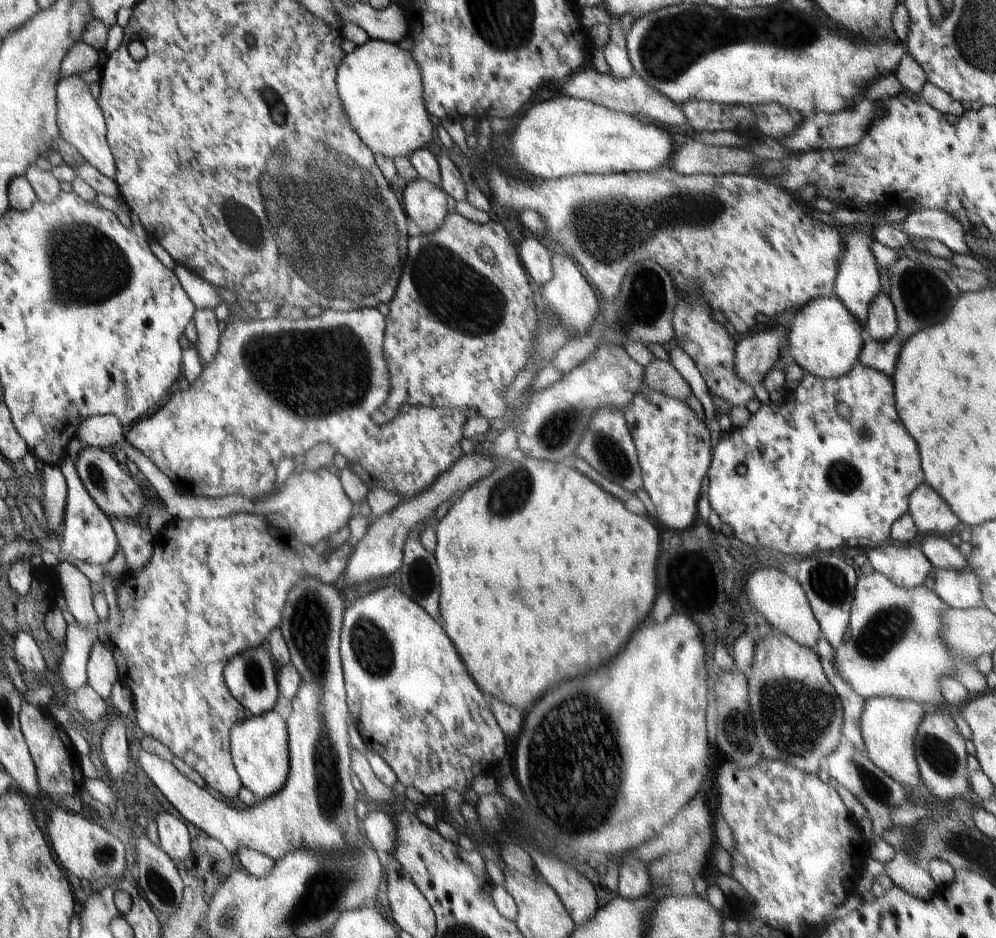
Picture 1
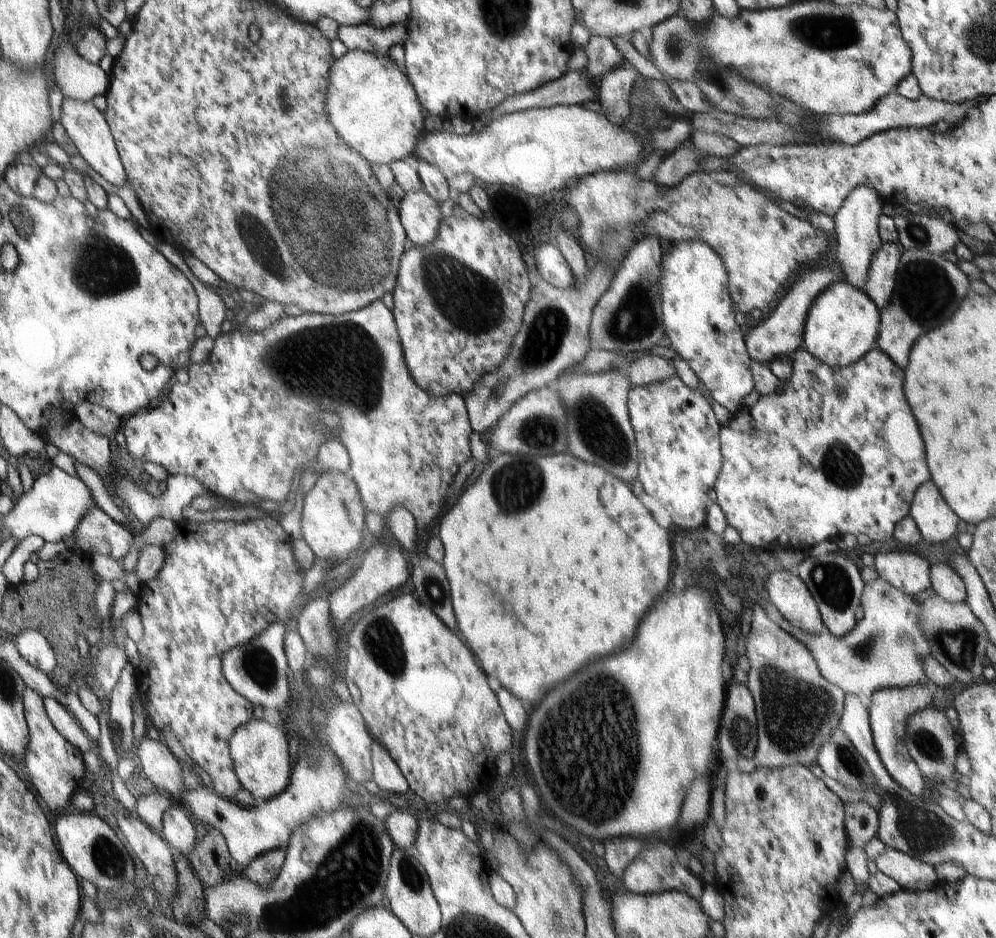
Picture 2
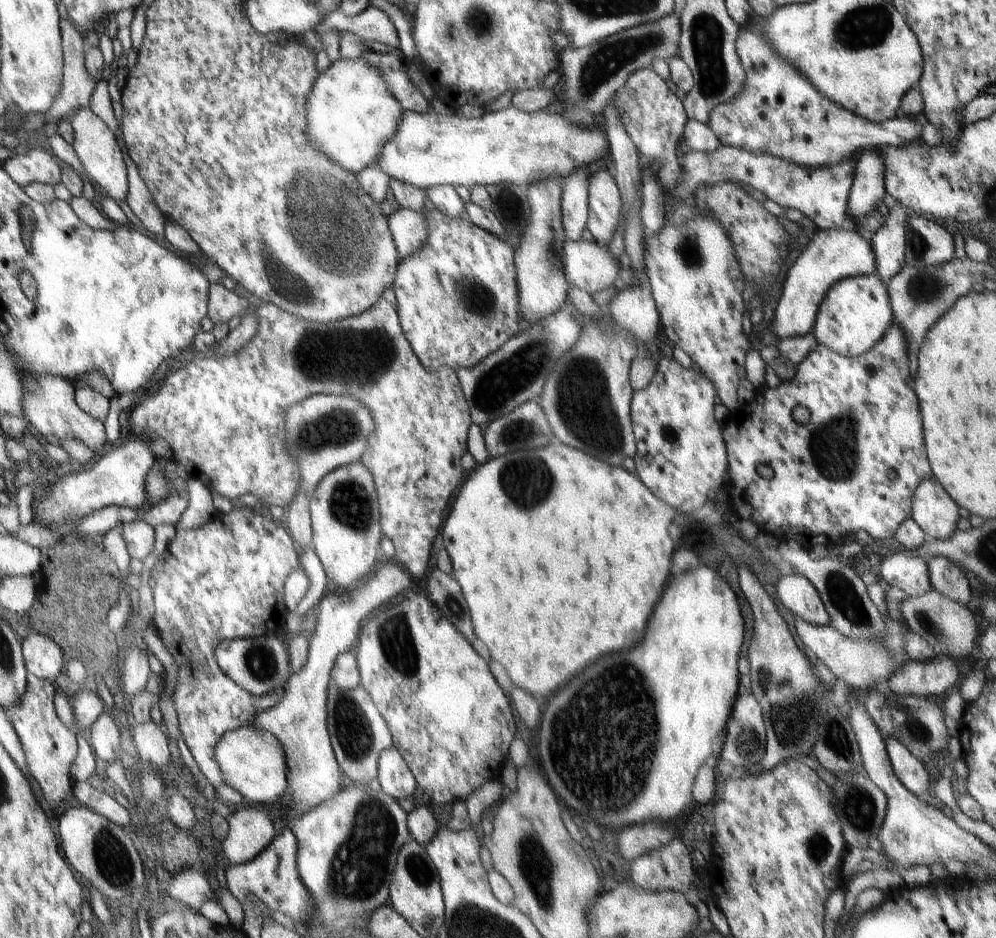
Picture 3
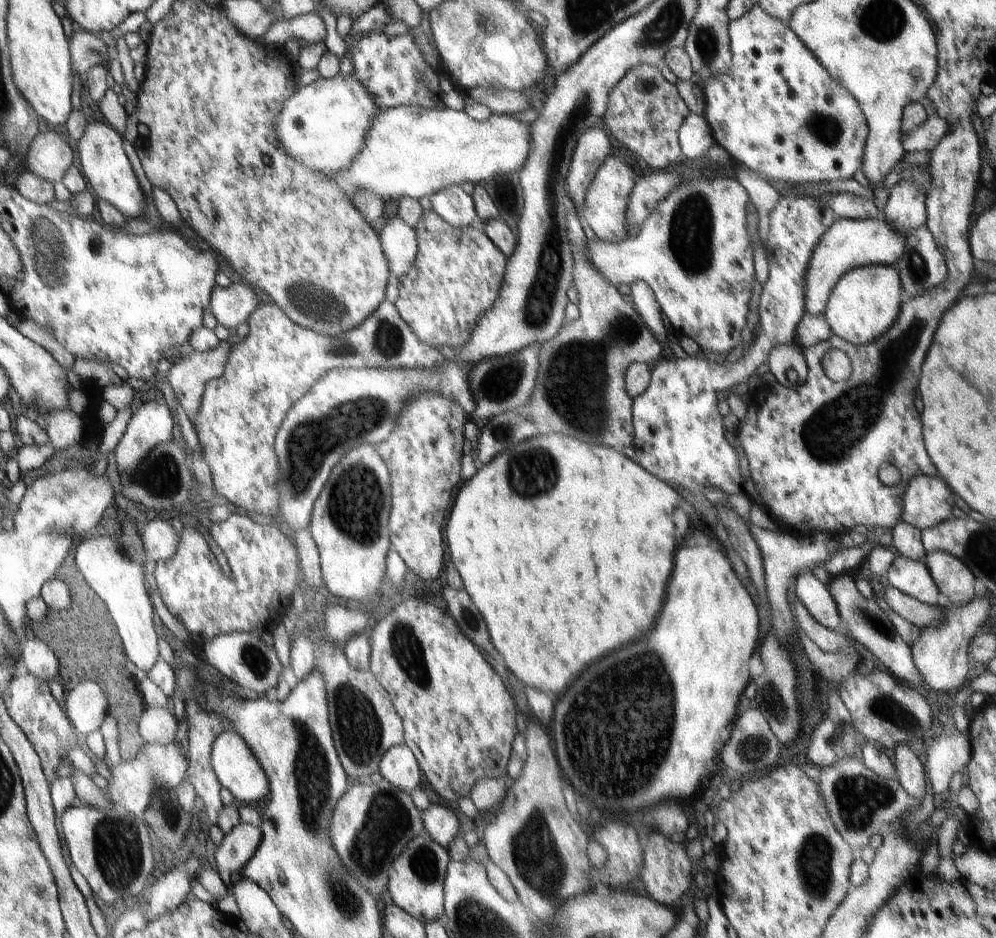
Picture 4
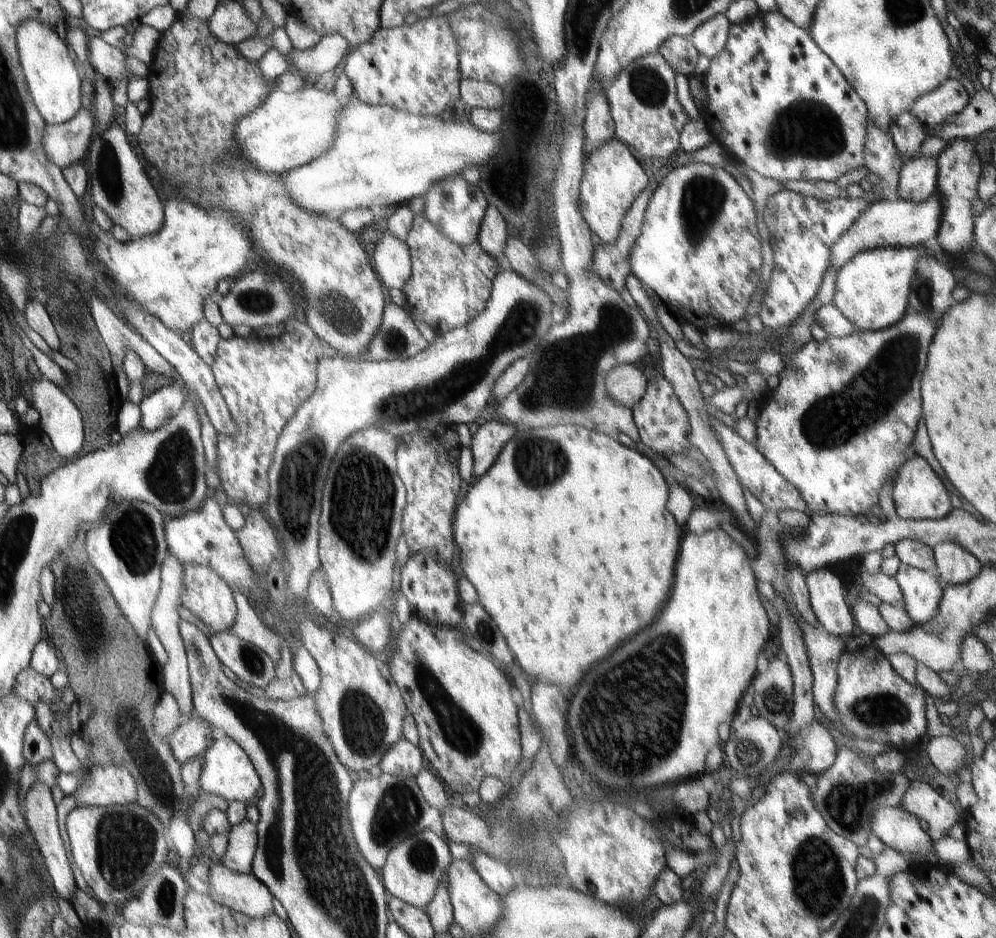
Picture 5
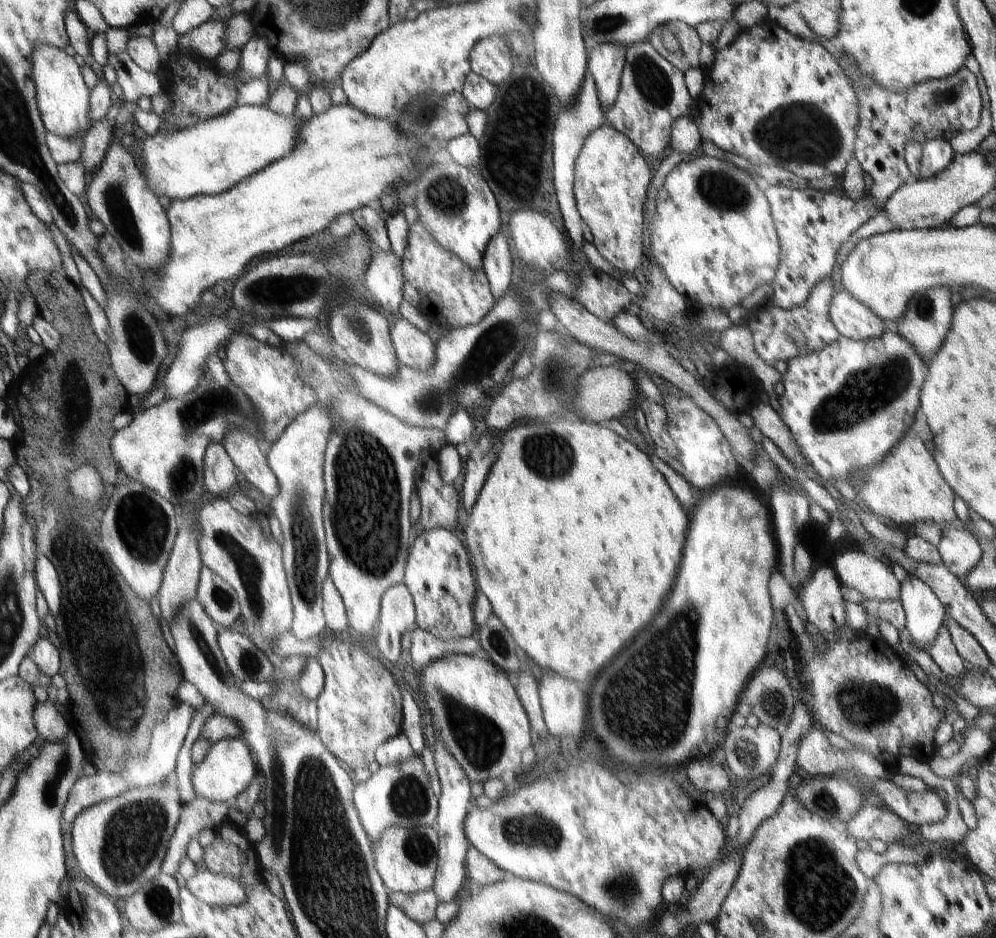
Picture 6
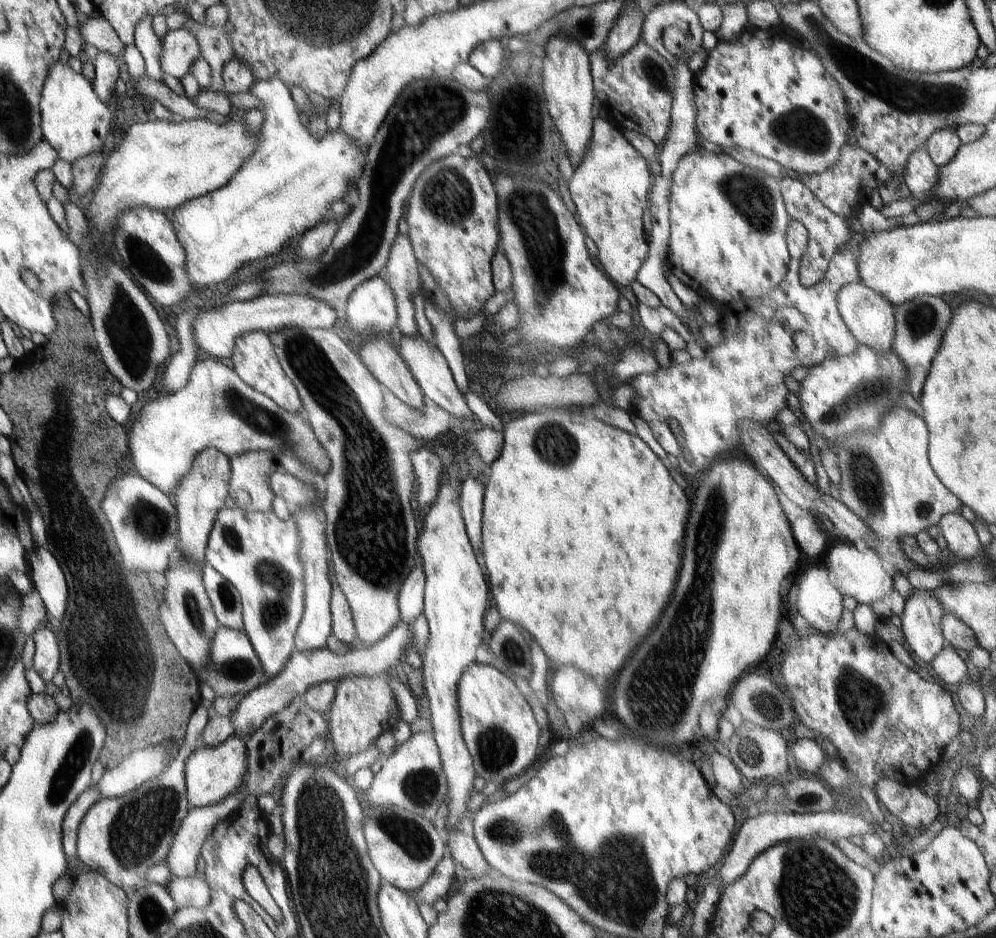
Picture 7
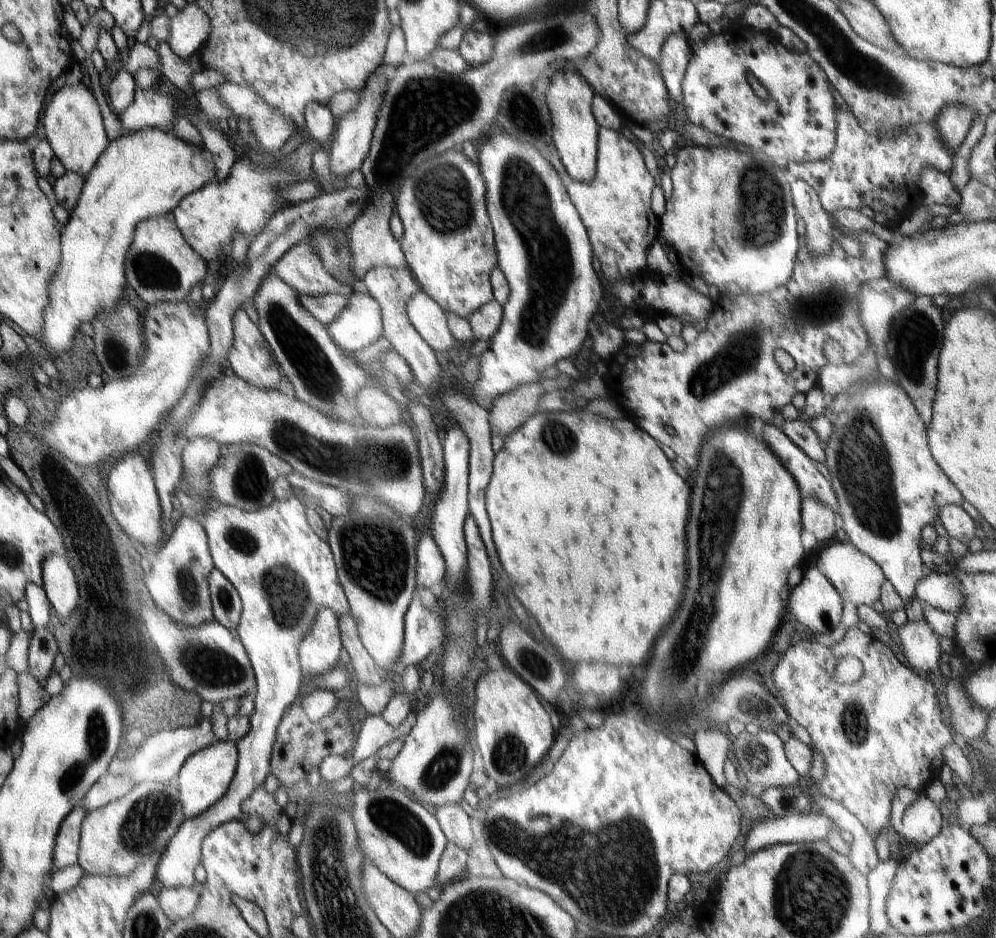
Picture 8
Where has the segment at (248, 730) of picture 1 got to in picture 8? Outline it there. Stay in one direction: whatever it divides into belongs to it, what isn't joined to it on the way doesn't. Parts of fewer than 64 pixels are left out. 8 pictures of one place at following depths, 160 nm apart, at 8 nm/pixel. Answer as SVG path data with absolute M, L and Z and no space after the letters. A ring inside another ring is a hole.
M215 740L210 746L196 751L184 762L177 783L179 784L179 799L185 818L202 814L227 793L237 769L238 759L239 754L235 743Z

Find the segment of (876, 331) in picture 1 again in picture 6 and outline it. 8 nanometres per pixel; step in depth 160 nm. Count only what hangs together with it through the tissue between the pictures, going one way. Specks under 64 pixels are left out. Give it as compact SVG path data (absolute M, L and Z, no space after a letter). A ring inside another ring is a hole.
M942 138L928 140L921 145L923 162L920 162L920 179L932 178L934 174L948 168L957 154L952 144Z

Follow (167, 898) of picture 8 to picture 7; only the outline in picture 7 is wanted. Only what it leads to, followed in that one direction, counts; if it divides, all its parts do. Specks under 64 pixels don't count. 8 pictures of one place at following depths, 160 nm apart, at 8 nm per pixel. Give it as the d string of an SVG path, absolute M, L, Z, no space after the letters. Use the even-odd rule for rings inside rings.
M202 875L172 878L166 890L170 892L177 909L186 906L202 909L210 903L210 888Z

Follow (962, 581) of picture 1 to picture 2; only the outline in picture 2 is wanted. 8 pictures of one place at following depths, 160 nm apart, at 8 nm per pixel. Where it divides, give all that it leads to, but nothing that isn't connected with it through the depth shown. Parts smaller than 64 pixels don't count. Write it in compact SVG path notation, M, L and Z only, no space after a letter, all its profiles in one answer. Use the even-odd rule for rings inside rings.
M934 563L929 568L931 587L937 595L951 603L964 603L967 597L965 584L959 574L947 563Z

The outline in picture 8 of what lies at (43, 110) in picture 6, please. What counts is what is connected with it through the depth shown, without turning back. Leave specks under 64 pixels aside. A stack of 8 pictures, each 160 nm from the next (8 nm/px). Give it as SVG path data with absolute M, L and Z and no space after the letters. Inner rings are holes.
M87 81L76 85L66 83L54 92L44 110L43 120L46 139L55 157L67 171L86 176L110 142L102 123L100 107Z

